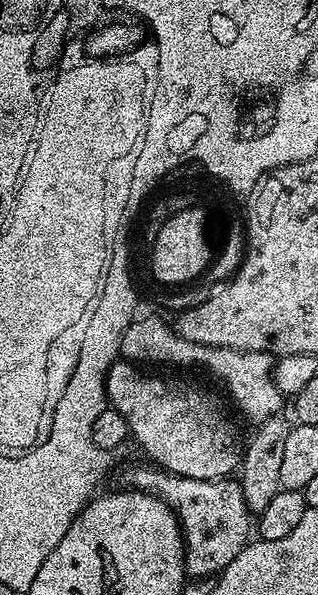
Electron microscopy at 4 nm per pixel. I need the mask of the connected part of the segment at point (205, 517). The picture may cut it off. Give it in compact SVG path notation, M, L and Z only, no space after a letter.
M156 465L145 466L149 467L137 467L130 473L129 479L133 482L130 484L136 490L157 495L175 513L181 536L185 538L186 576L205 579L208 575L220 575L251 539L251 512L243 501L240 482L233 477L188 479L162 471Z

